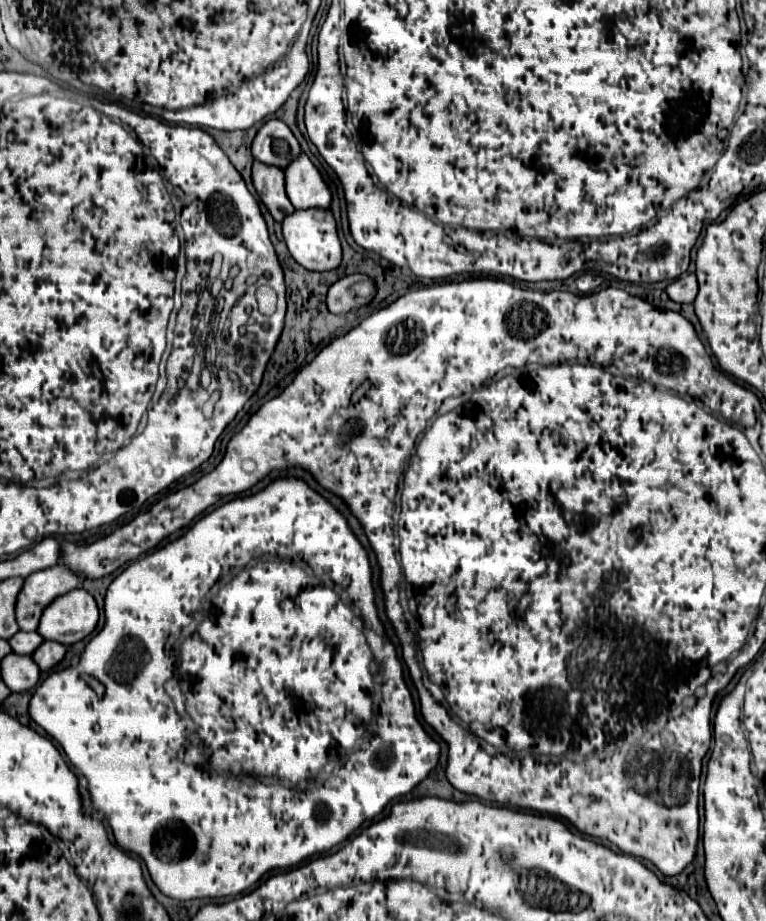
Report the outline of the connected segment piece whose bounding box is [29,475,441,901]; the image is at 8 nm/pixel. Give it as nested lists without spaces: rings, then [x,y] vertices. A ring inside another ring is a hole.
[[[289,475],[289,477],[277,477],[277,479],[273,479],[273,481],[271,481],[271,483],[269,483],[269,485],[267,485],[267,487],[265,487],[265,489],[261,489],[261,491],[259,491],[259,493],[253,493],[253,495],[247,495],[247,497],[237,497],[237,499],[231,499],[231,501],[227,501],[227,503],[223,503],[223,505],[221,505],[221,507],[217,507],[217,509],[213,509],[213,511],[211,511],[211,513],[207,513],[207,515],[203,515],[203,517],[201,517],[201,519],[199,519],[199,521],[195,521],[195,523],[193,523],[193,525],[191,525],[191,527],[189,527],[189,529],[187,529],[187,531],[185,531],[185,533],[183,533],[183,535],[181,535],[181,537],[179,537],[179,539],[175,539],[175,541],[169,541],[169,543],[167,543],[167,545],[163,545],[163,547],[159,547],[159,549],[155,549],[155,551],[153,551],[153,553],[149,553],[149,555],[145,555],[145,557],[141,557],[141,559],[137,559],[137,561],[133,561],[133,563],[129,563],[129,567],[127,567],[127,569],[123,569],[123,571],[121,571],[121,573],[119,573],[119,575],[117,575],[117,577],[115,577],[115,579],[113,579],[113,581],[111,581],[111,585],[109,585],[109,589],[107,589],[107,595],[105,595],[105,625],[103,625],[103,629],[101,629],[101,631],[99,631],[99,633],[97,633],[97,635],[95,635],[95,637],[93,637],[93,639],[91,639],[91,641],[89,641],[89,643],[87,643],[87,645],[85,645],[85,651],[83,651],[83,653],[81,653],[81,657],[79,657],[79,663],[77,663],[77,665],[75,665],[75,667],[67,667],[67,669],[63,669],[63,671],[55,671],[55,673],[51,673],[51,675],[49,675],[49,677],[47,677],[47,679],[45,679],[45,681],[43,681],[43,683],[41,683],[41,685],[39,685],[39,687],[37,687],[37,689],[35,689],[35,693],[33,693],[33,697],[31,697],[31,701],[29,701],[29,715],[31,715],[31,719],[33,719],[33,721],[35,721],[35,723],[37,723],[37,725],[39,725],[39,727],[41,727],[41,729],[45,729],[45,731],[47,731],[47,733],[49,733],[49,735],[51,735],[51,737],[53,737],[53,739],[55,739],[55,741],[57,741],[57,743],[59,743],[59,745],[61,745],[61,747],[63,747],[63,751],[65,751],[65,753],[67,753],[67,757],[69,757],[69,761],[71,761],[71,765],[73,765],[73,767],[75,767],[75,769],[77,769],[77,771],[79,771],[79,773],[81,773],[81,775],[83,775],[83,777],[85,777],[85,779],[87,779],[87,789],[89,789],[89,795],[91,795],[91,803],[93,803],[93,807],[95,807],[95,811],[99,811],[99,813],[103,813],[103,815],[105,815],[105,819],[107,819],[107,821],[109,821],[109,827],[111,827],[111,831],[113,831],[113,837],[115,837],[115,841],[117,841],[117,845],[119,845],[119,847],[121,847],[121,849],[125,849],[125,851],[131,851],[131,853],[135,853],[135,855],[139,855],[139,857],[141,857],[141,859],[143,859],[143,861],[145,861],[145,865],[147,865],[147,869],[149,869],[149,875],[151,875],[151,879],[153,879],[153,883],[155,883],[155,885],[157,885],[157,887],[159,887],[159,891],[161,891],[161,893],[163,893],[163,895],[167,895],[167,897],[171,897],[171,899],[179,899],[179,901],[187,901],[187,899],[205,899],[205,897],[211,897],[211,899],[215,899],[215,897],[229,897],[229,895],[239,895],[239,893],[243,893],[243,891],[247,891],[247,889],[249,889],[249,887],[253,887],[253,885],[255,885],[255,883],[257,883],[257,881],[259,881],[259,879],[261,879],[261,877],[263,877],[263,875],[265,875],[265,873],[269,873],[269,871],[275,871],[275,869],[287,869],[287,867],[291,867],[291,865],[297,865],[297,863],[301,863],[301,861],[303,861],[303,859],[307,859],[307,857],[313,857],[313,855],[317,855],[317,853],[325,853],[325,851],[329,851],[329,849],[331,849],[331,847],[335,847],[335,845],[339,845],[339,843],[341,843],[341,841],[345,841],[345,839],[347,839],[347,837],[349,837],[349,835],[351,835],[351,833],[353,833],[353,831],[355,831],[355,829],[359,829],[359,827],[361,827],[361,823],[365,823],[365,821],[371,821],[371,819],[373,819],[373,817],[377,817],[377,815],[379,815],[379,813],[381,813],[381,809],[385,809],[385,805],[387,805],[387,803],[389,803],[389,801],[391,801],[391,799],[395,799],[395,797],[401,797],[401,795],[407,795],[407,793],[409,793],[409,791],[411,791],[411,789],[415,789],[415,787],[417,787],[417,785],[419,785],[419,783],[421,783],[421,781],[423,781],[423,779],[425,779],[425,777],[427,777],[427,775],[429,775],[429,773],[431,773],[431,771],[433,771],[433,769],[435,769],[435,765],[437,765],[437,763],[439,763],[439,755],[441,755],[441,747],[439,747],[439,743],[437,743],[437,741],[435,741],[435,739],[433,739],[433,737],[431,737],[431,735],[429,735],[429,733],[427,733],[427,731],[425,731],[425,729],[423,729],[423,725],[421,725],[421,723],[419,723],[419,719],[418,719],[418,715],[417,715],[417,712],[416,712],[416,709],[415,709],[415,703],[413,703],[413,697],[411,697],[411,691],[409,691],[409,687],[407,687],[407,683],[405,683],[405,679],[403,679],[403,663],[401,663],[401,659],[399,659],[399,657],[397,657],[397,651],[395,651],[395,647],[391,647],[391,645],[387,645],[387,647],[385,647],[385,649],[383,649],[383,653],[385,653],[385,659],[383,659],[383,661],[381,661],[381,665],[377,665],[377,661],[375,661],[375,657],[373,657],[373,653],[371,653],[371,647],[369,647],[369,641],[367,641],[367,629],[365,629],[365,625],[363,625],[363,623],[365,623],[365,625],[369,625],[369,627],[371,627],[371,629],[375,629],[375,631],[379,631],[379,629],[381,629],[381,621],[379,621],[379,617],[377,617],[377,605],[375,605],[375,589],[373,589],[373,569],[371,569],[371,563],[369,563],[369,555],[367,555],[367,551],[365,551],[365,547],[363,547],[363,545],[361,545],[361,541],[359,541],[359,539],[357,539],[357,535],[355,535],[355,533],[353,533],[353,531],[351,531],[351,527],[349,527],[349,523],[347,523],[347,521],[345,521],[345,517],[343,517],[343,515],[341,515],[341,513],[339,513],[339,511],[337,511],[337,509],[335,509],[335,507],[333,507],[333,505],[331,505],[331,501],[329,501],[329,499],[325,499],[325,497],[323,497],[323,495],[319,495],[319,493],[317,493],[317,491],[313,491],[313,489],[311,489],[311,487],[309,487],[309,485],[307,485],[307,483],[305,483],[305,481],[303,481],[303,479],[301,479],[301,477],[293,477],[293,475]],[[267,553],[281,553],[281,555],[287,555],[287,557],[285,557],[285,559],[295,559],[295,561],[297,561],[297,559],[299,559],[299,553],[301,553],[301,557],[303,557],[303,559],[305,559],[305,563],[306,563],[306,564],[307,564],[307,566],[308,566],[308,567],[309,567],[309,568],[310,568],[310,569],[312,569],[312,571],[313,571],[313,573],[314,573],[314,574],[315,574],[315,575],[313,575],[313,573],[307,573],[307,571],[305,571],[305,569],[303,569],[303,567],[299,567],[299,565],[295,565],[295,561],[259,561],[259,563],[255,563],[255,565],[251,565],[251,561],[255,561],[255,559],[259,559],[259,557],[265,557],[265,555],[267,555]],[[223,569],[229,569],[229,571],[233,571],[233,569],[239,569],[239,571],[237,571],[237,573],[235,573],[235,575],[233,575],[233,577],[231,577],[231,581],[229,581],[229,583],[225,583],[225,585],[223,585],[223,587],[221,587],[221,589],[219,589],[219,603],[217,603],[217,601],[213,601],[213,603],[209,603],[209,605],[211,605],[211,607],[209,607],[209,609],[207,609],[207,613],[203,613],[203,621],[201,621],[201,623],[197,623],[197,627],[195,627],[195,633],[193,633],[193,635],[191,635],[191,637],[189,637],[189,639],[185,639],[185,643],[183,643],[183,645],[181,645],[181,649],[179,649],[179,669],[181,669],[181,675],[183,675],[183,679],[181,679],[181,693],[187,693],[187,695],[185,695],[185,697],[187,697],[187,699],[185,699],[185,707],[189,707],[189,715],[191,715],[191,719],[193,719],[193,725],[195,725],[195,727],[199,727],[199,731],[197,731],[197,733],[199,733],[199,737],[201,737],[201,739],[203,739],[203,743],[205,743],[205,749],[203,749],[203,753],[205,753],[205,755],[209,755],[209,761],[211,761],[211,767],[213,767],[213,771],[215,771],[215,773],[219,773],[219,775],[215,775],[215,777],[213,777],[213,775],[209,775],[209,773],[207,773],[207,771],[203,771],[203,769],[199,769],[199,767],[193,767],[193,765],[187,765],[187,763],[185,763],[185,761],[183,761],[183,755],[185,755],[185,745],[187,745],[187,741],[189,741],[189,735],[191,735],[191,727],[189,727],[189,725],[187,725],[187,723],[185,723],[185,721],[183,721],[183,719],[181,719],[181,717],[179,717],[179,715],[177,715],[177,709],[175,709],[175,705],[173,705],[173,701],[169,701],[169,695],[167,695],[167,693],[165,693],[165,687],[163,687],[163,685],[165,685],[165,681],[167,681],[167,679],[169,679],[169,677],[173,677],[173,676],[175,676],[175,677],[176,677],[176,676],[177,676],[177,664],[175,664],[175,663],[176,663],[176,654],[177,654],[177,653],[176,653],[176,651],[175,651],[175,650],[173,650],[173,649],[174,649],[174,648],[175,648],[175,645],[177,645],[177,639],[179,639],[179,631],[181,631],[181,627],[185,627],[185,625],[189,625],[189,623],[191,623],[191,617],[189,617],[189,613],[191,613],[191,611],[199,611],[199,605],[201,605],[201,597],[203,597],[203,595],[205,595],[205,593],[207,593],[207,591],[209,591],[209,589],[211,589],[211,587],[213,587],[213,583],[215,583],[215,581],[217,581],[217,579],[219,579],[219,577],[221,577],[221,573],[223,573]],[[322,576],[325,576],[325,577],[328,577],[328,576],[329,576],[329,577],[331,577],[331,579],[333,579],[333,581],[335,581],[335,583],[339,583],[339,585],[341,585],[341,587],[343,587],[343,589],[345,589],[345,591],[347,591],[347,593],[349,593],[349,595],[351,595],[351,597],[353,597],[353,601],[355,601],[355,605],[357,605],[357,609],[355,609],[355,605],[353,605],[353,603],[345,603],[345,601],[343,601],[343,599],[341,599],[341,595],[339,595],[339,593],[337,593],[337,591],[335,591],[335,589],[333,589],[333,587],[327,587],[327,585],[323,585],[323,583],[321,583],[321,579],[319,579],[319,578],[320,578],[320,577],[322,577]],[[369,733],[373,733],[373,737],[371,737],[371,741],[369,741],[369,743],[365,743],[365,739],[367,739],[367,735],[369,735]],[[331,753],[335,753],[335,755],[347,755],[347,759],[349,759],[349,761],[347,761],[347,763],[345,763],[345,765],[337,765],[337,767],[335,767],[335,771],[333,771],[333,773],[331,773],[331,777],[329,777],[329,781],[327,781],[327,783],[325,783],[325,785],[323,785],[323,787],[317,787],[317,785],[315,785],[315,783],[313,783],[313,781],[315,781],[315,775],[317,775],[317,773],[319,773],[319,771],[321,771],[321,769],[323,769],[323,767],[325,767],[325,763],[327,763],[327,759],[329,759],[329,755],[331,755]],[[247,777],[257,777],[257,779],[263,779],[263,781],[267,781],[267,779],[277,779],[277,781],[281,781],[281,783],[285,783],[285,785],[267,785],[267,783],[261,783],[261,781],[255,781],[255,779],[247,779]],[[301,783],[309,783],[309,787],[307,787],[307,791],[297,791],[297,789],[299,789],[299,787],[301,787]]]

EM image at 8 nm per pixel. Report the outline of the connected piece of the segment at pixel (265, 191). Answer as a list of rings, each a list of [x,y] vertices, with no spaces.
[[[253,161],[253,185],[275,221],[281,223],[283,217],[295,209],[285,195],[283,171],[279,167]]]

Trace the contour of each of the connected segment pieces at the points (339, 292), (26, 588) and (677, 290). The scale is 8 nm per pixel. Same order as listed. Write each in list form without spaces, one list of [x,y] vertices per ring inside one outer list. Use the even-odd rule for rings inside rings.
[[[347,275],[335,281],[327,293],[327,309],[335,315],[367,305],[375,297],[375,283],[367,275]]]
[[[53,565],[29,575],[17,595],[15,617],[21,631],[35,631],[43,609],[59,595],[75,589],[79,577],[65,565]]]
[[[683,273],[665,291],[667,291],[669,299],[673,299],[677,303],[693,303],[697,297],[697,279],[693,273]]]

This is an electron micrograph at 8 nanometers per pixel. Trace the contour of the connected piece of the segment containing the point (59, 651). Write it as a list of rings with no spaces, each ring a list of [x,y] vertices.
[[[43,641],[37,651],[33,651],[33,661],[39,665],[41,671],[51,669],[53,665],[57,665],[65,655],[65,645],[57,643],[57,641]]]

